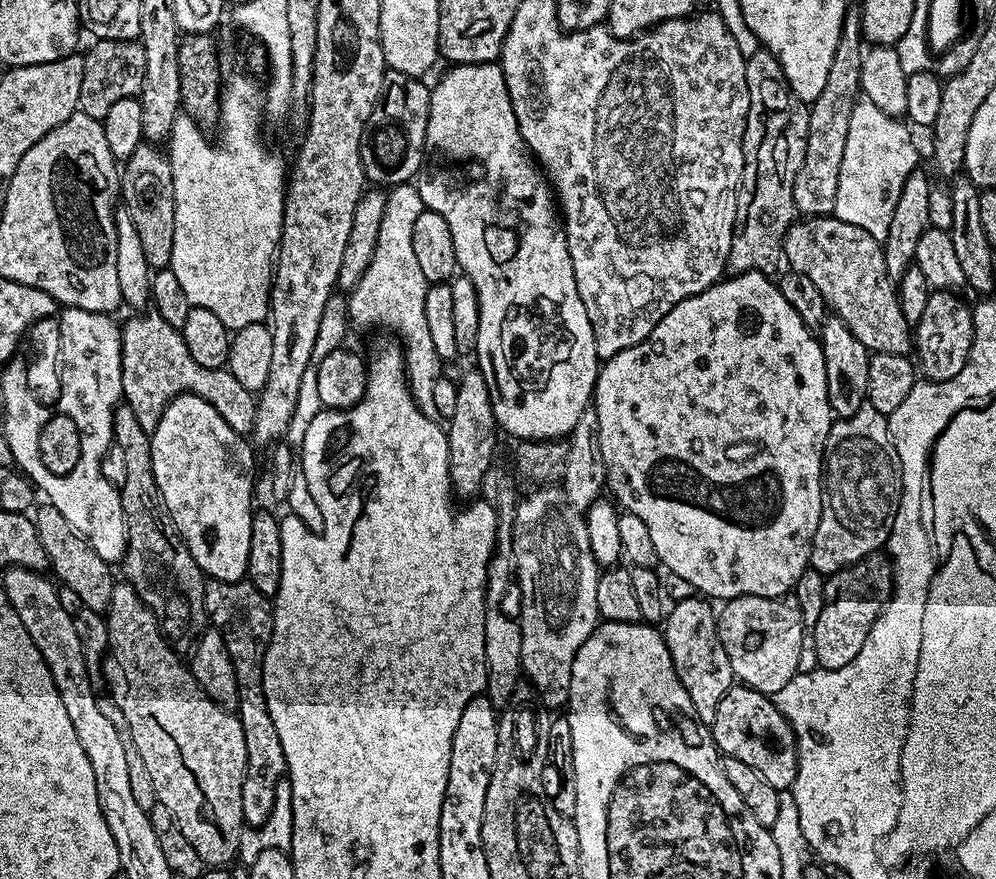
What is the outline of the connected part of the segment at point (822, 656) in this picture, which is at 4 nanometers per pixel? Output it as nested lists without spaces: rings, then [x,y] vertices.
[[[884,554],[865,556],[858,563],[833,572],[825,579],[824,590],[822,614],[810,631],[814,636],[819,667],[841,668],[854,662],[858,650],[862,650],[862,642],[866,642],[866,634],[870,634],[874,622],[892,596],[891,559]]]

